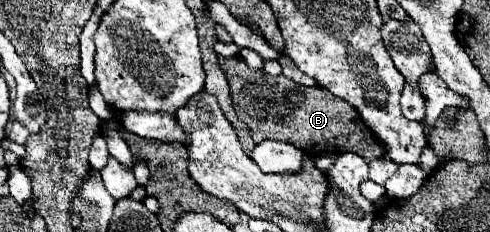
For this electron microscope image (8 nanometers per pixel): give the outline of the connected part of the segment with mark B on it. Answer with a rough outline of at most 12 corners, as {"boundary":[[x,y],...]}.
{"boundary":[[217,56],[255,144],[385,154],[357,110]]}

